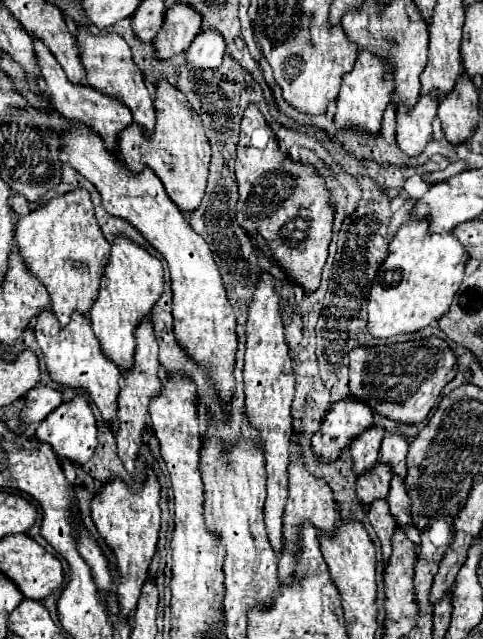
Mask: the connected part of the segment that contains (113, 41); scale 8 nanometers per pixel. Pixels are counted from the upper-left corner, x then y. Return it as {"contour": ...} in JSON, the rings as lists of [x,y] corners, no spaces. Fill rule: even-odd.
{"contour":[[[76,27],[76,47],[80,53],[82,65],[86,69],[86,83],[108,95],[116,95],[118,99],[128,103],[128,107],[134,115],[134,121],[138,125],[142,125],[146,133],[152,133],[154,119],[156,119],[156,113],[152,107],[152,97],[144,83],[144,75],[140,73],[140,69],[136,67],[136,63],[132,59],[128,43],[118,33],[94,35],[86,27]]]}

